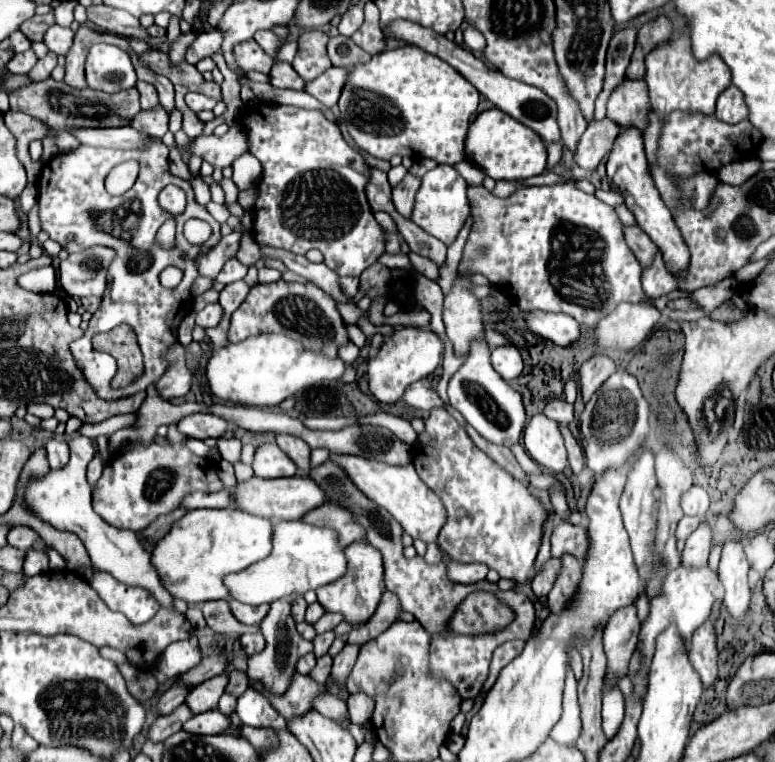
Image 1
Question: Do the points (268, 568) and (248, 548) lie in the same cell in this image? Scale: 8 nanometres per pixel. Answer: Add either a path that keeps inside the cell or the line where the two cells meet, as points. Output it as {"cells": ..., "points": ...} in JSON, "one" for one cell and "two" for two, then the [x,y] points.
{"cells":"two","points":[[230,598],[230,591],[225,585],[224,578],[227,575],[244,571],[253,563],[262,561],[271,554],[273,550],[274,524]]}

